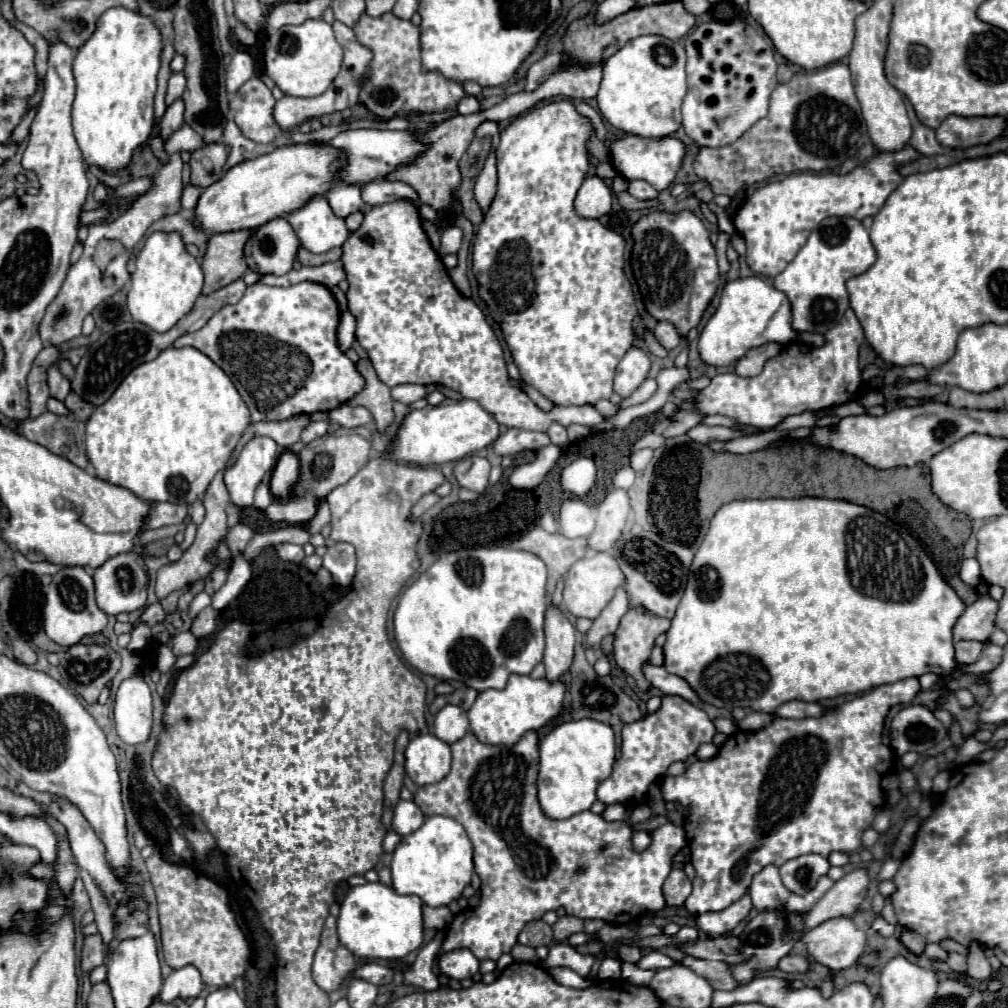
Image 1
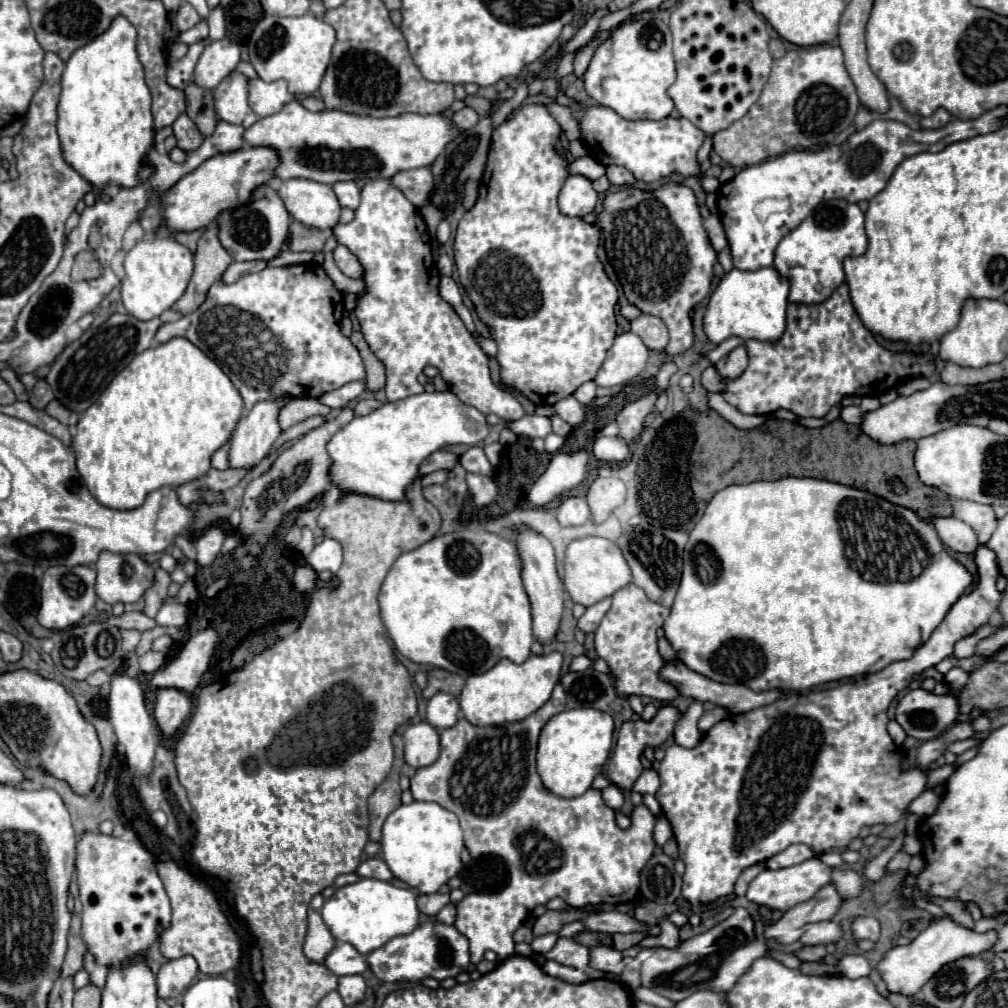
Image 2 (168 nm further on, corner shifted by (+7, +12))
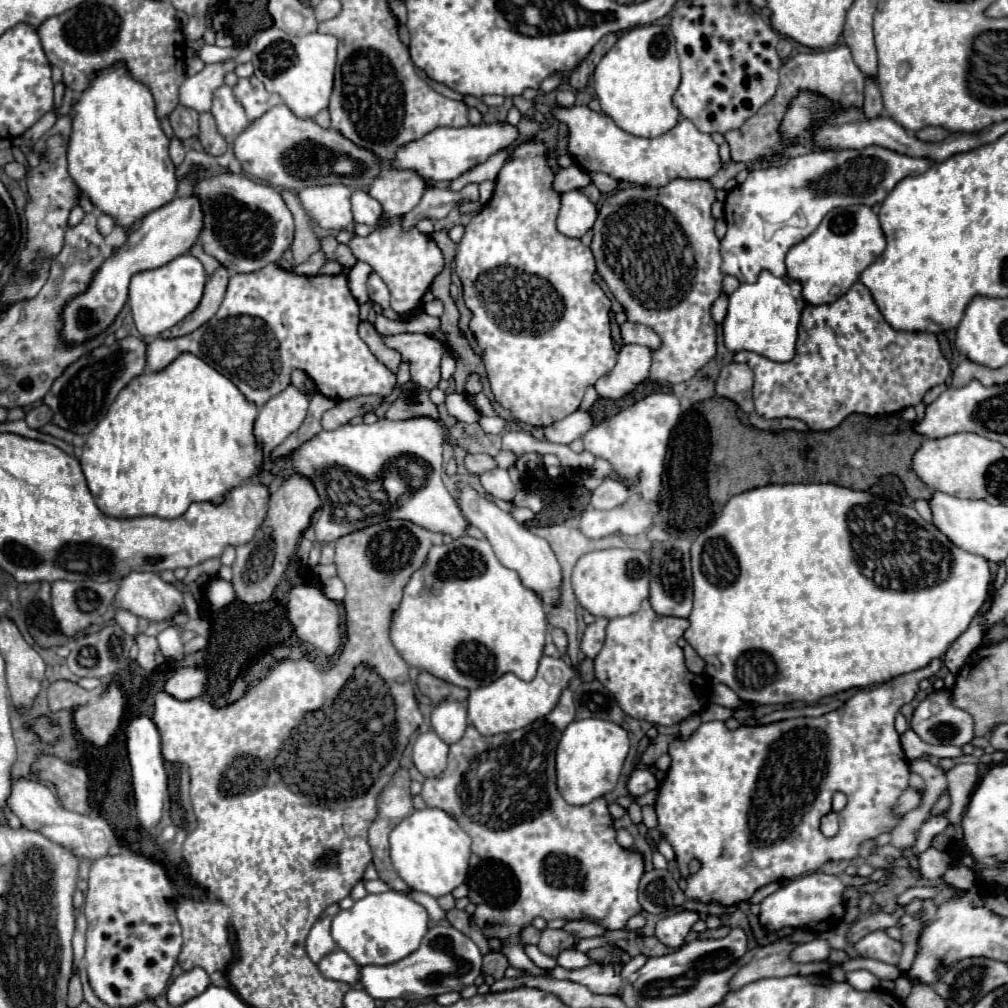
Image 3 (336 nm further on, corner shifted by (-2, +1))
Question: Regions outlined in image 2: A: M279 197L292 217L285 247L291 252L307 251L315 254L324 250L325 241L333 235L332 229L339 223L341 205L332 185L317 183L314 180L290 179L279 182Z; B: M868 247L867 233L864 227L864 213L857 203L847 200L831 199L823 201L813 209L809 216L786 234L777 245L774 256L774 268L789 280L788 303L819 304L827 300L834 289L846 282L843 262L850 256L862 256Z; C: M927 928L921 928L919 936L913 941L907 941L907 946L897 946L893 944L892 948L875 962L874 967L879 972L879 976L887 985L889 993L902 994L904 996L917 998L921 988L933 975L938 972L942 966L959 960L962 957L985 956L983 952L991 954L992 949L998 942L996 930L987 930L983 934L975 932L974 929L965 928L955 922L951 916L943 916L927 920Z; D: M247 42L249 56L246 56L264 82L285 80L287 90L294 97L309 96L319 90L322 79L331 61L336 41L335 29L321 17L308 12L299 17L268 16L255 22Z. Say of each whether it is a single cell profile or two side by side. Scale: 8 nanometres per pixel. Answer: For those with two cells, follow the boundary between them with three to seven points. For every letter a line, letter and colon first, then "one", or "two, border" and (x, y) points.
A: two, border (292, 219), (299, 220), (313, 227), (329, 227), (331, 229)
B: one
C: one
D: one

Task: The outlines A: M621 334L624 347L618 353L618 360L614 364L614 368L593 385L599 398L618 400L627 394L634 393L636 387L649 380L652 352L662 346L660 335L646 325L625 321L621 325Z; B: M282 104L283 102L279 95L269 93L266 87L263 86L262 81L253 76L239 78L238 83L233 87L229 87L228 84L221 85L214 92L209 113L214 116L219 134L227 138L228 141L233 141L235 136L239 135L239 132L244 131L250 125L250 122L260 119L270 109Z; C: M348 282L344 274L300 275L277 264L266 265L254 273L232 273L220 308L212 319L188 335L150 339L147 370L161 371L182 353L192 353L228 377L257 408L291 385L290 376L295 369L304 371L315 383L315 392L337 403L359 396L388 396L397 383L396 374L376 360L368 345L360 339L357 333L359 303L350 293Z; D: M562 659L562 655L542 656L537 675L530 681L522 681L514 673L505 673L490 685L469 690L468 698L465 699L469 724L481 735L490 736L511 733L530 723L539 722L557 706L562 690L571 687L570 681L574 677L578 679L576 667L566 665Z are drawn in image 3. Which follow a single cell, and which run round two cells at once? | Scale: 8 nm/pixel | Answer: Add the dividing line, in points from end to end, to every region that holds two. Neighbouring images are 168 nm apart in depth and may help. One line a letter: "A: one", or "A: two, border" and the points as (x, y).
A: two, border (624, 344), (644, 344), (653, 351)
B: two, border (233, 87), (234, 96), (241, 103), (242, 109), (250, 121)
C: one
D: one

